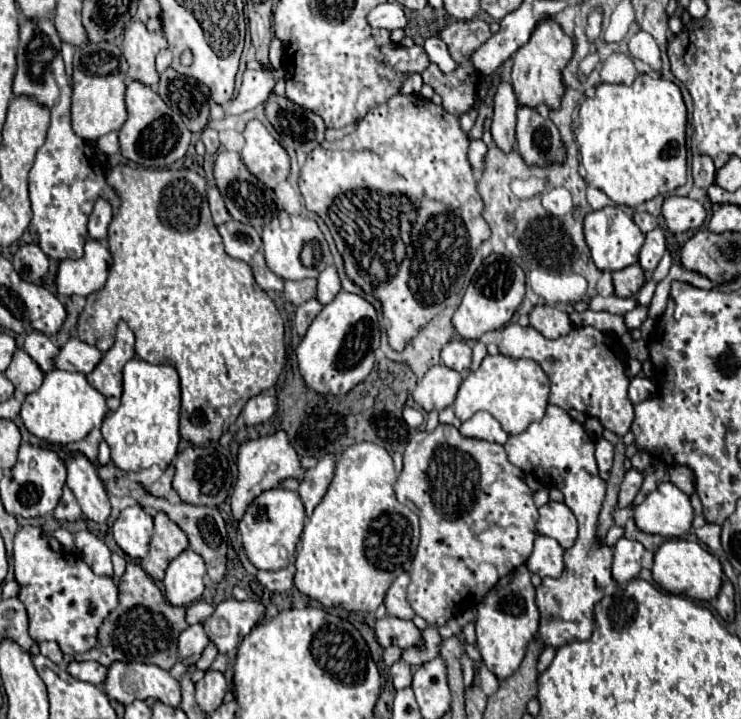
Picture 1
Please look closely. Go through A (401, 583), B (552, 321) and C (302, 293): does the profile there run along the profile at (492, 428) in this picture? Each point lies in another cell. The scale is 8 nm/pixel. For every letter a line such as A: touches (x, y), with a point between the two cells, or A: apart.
A: apart
B: apart
C: apart

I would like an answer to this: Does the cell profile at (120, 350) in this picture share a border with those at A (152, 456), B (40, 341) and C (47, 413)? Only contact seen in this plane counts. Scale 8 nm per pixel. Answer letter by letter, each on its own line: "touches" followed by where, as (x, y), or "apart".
A: touches (122, 374)
B: apart
C: touches (94, 387)

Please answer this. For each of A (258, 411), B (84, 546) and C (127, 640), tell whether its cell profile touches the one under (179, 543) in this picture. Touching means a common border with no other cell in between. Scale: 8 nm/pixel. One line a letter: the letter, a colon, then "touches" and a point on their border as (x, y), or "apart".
A: apart
B: apart
C: touches (147, 573)

